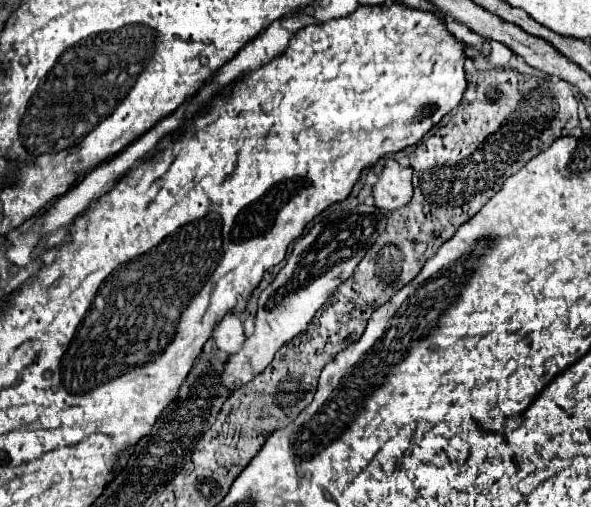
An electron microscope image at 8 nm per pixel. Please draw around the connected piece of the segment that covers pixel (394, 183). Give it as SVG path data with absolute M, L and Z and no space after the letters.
M394 158L386 160L378 182L372 186L372 196L374 206L382 212L402 208L412 198L412 168L396 162Z

